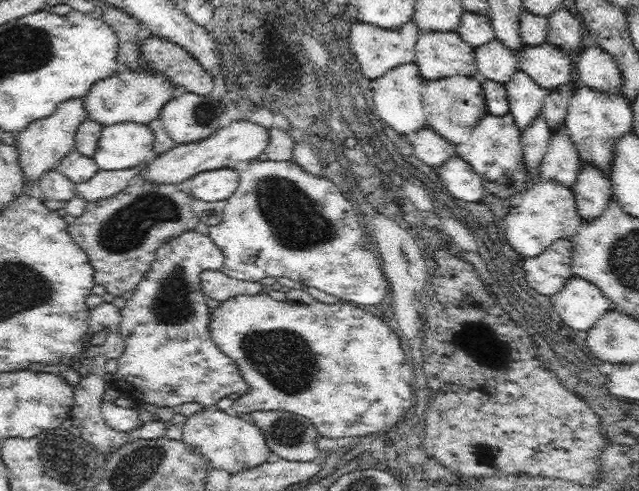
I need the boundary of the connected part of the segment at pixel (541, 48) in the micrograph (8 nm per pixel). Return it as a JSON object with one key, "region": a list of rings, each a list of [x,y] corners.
{"region":[[[549,41],[537,46],[524,45],[517,54],[517,69],[526,72],[541,88],[550,91],[570,86],[574,70],[568,53]]]}

